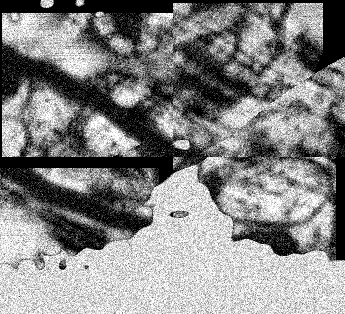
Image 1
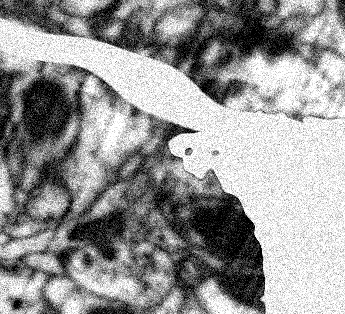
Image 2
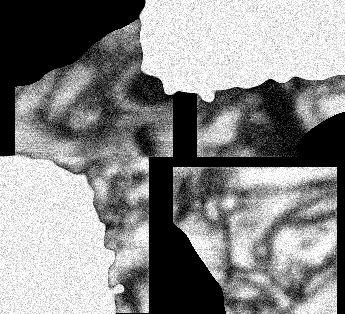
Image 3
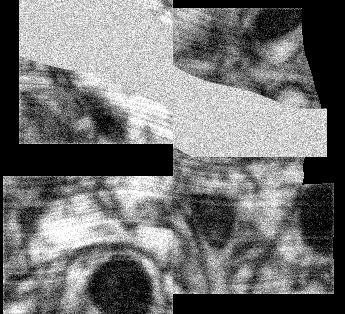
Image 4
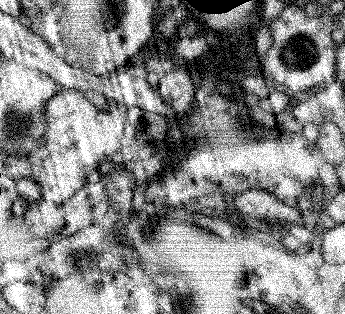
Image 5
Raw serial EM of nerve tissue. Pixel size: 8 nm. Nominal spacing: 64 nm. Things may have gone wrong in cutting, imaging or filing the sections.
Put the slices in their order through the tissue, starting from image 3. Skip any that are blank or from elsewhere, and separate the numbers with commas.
3, 5, 2, 1, 4

